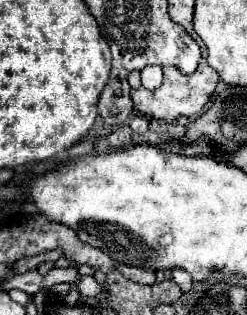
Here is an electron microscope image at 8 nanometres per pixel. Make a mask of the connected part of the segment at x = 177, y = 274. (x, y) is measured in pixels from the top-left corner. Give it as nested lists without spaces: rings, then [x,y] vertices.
[[[170,268],[168,270],[170,272],[170,276],[172,276],[172,280],[176,280],[178,284],[180,284],[180,288],[182,288],[182,292],[186,292],[186,290],[190,290],[190,286],[192,286],[192,276],[186,272],[186,270],[182,270],[182,268]]]

